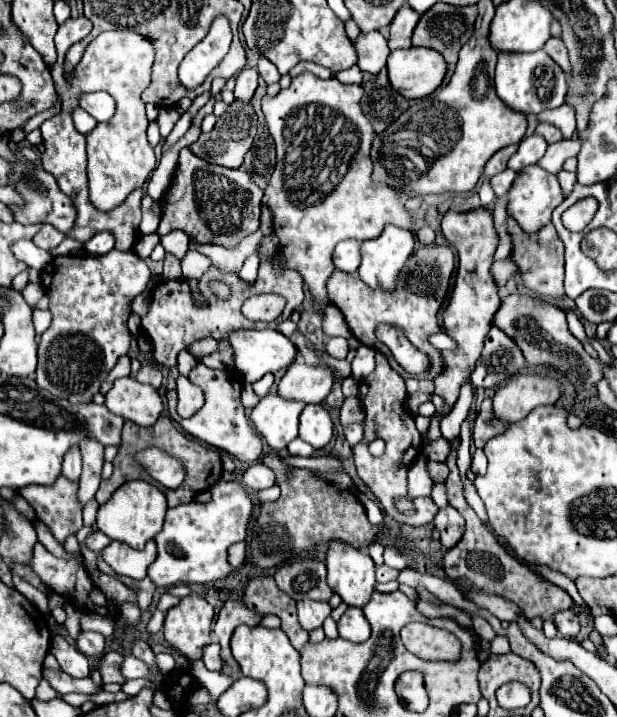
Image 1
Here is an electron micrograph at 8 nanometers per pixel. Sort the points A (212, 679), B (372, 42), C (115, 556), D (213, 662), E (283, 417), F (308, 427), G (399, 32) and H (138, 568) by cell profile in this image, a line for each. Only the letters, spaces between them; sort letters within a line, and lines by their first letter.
A
B
C H
D
E
F
G

